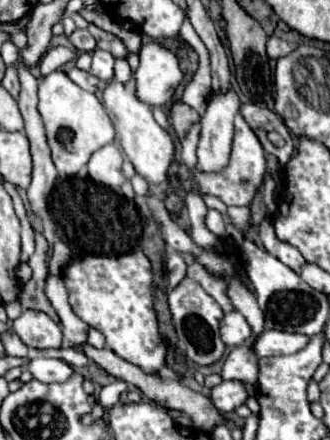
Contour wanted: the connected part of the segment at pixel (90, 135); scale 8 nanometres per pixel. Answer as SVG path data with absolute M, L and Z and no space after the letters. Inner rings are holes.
M54 71L40 81L38 111L46 127L48 145L52 149L52 161L62 179L78 175L86 167L94 151L114 141L114 125L106 115L100 99L94 93L84 91L82 87L72 83L62 71Z

